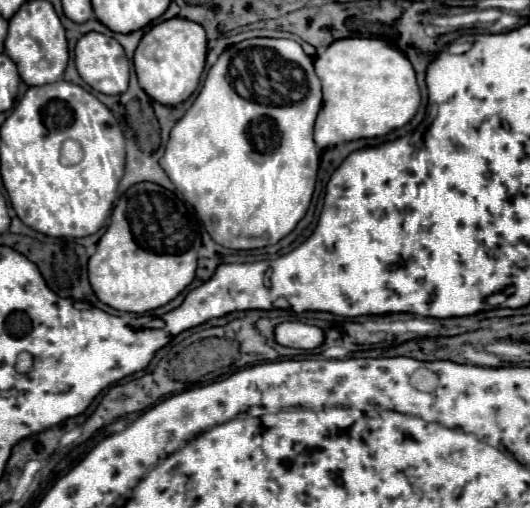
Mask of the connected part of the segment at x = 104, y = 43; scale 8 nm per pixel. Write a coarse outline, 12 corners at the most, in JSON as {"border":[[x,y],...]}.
{"border":[[114,38],[78,40],[78,74],[90,88],[126,92],[130,64]]}

